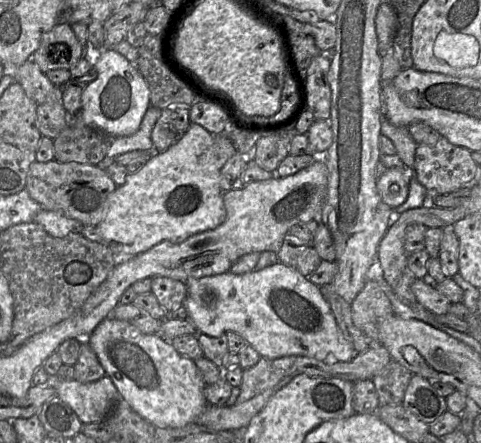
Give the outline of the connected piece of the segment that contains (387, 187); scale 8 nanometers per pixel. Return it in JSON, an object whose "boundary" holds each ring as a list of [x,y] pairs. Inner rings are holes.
{"boundary":[[[407,167],[388,168],[376,181],[376,188],[384,204],[392,209],[402,205],[409,194],[413,170]]]}

